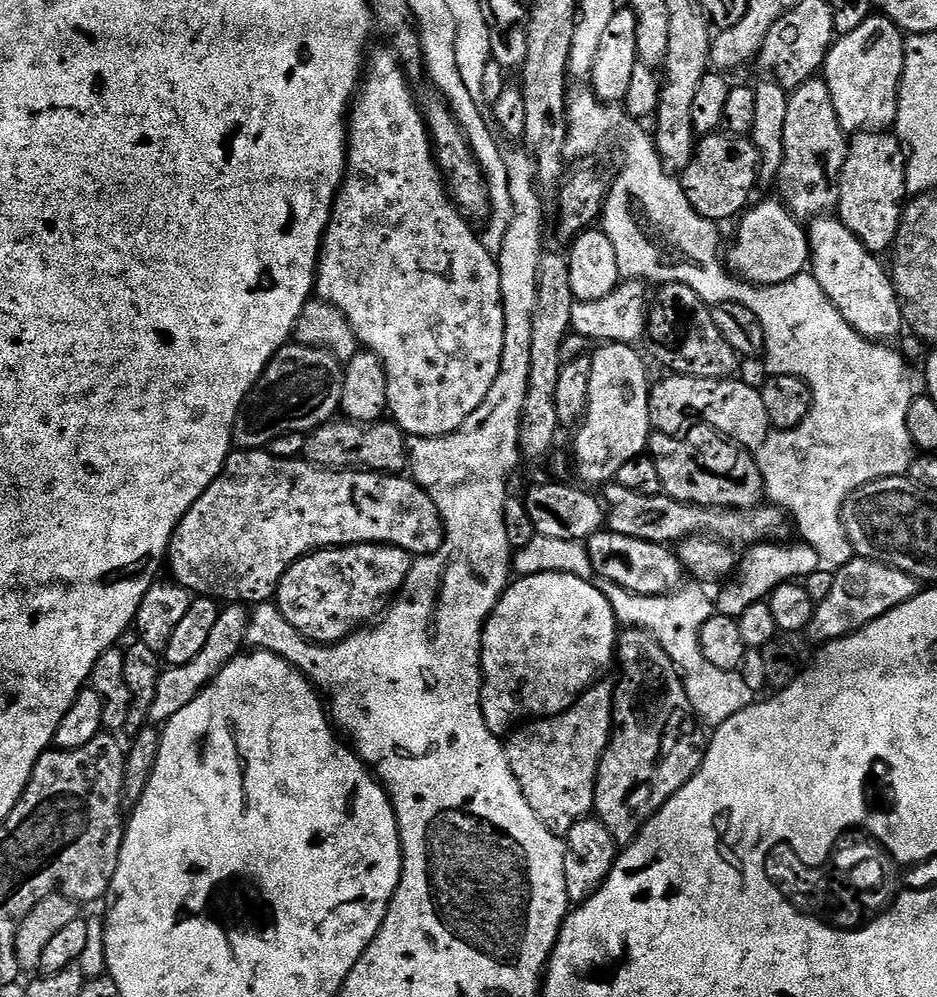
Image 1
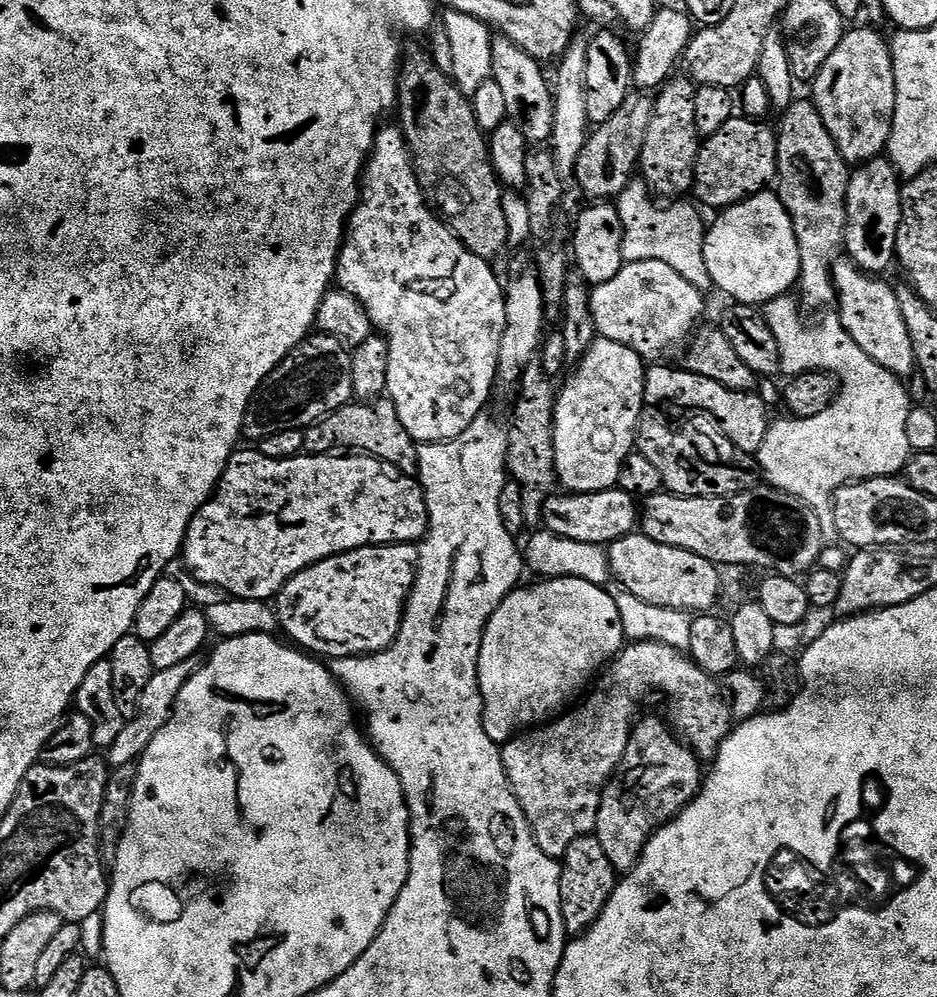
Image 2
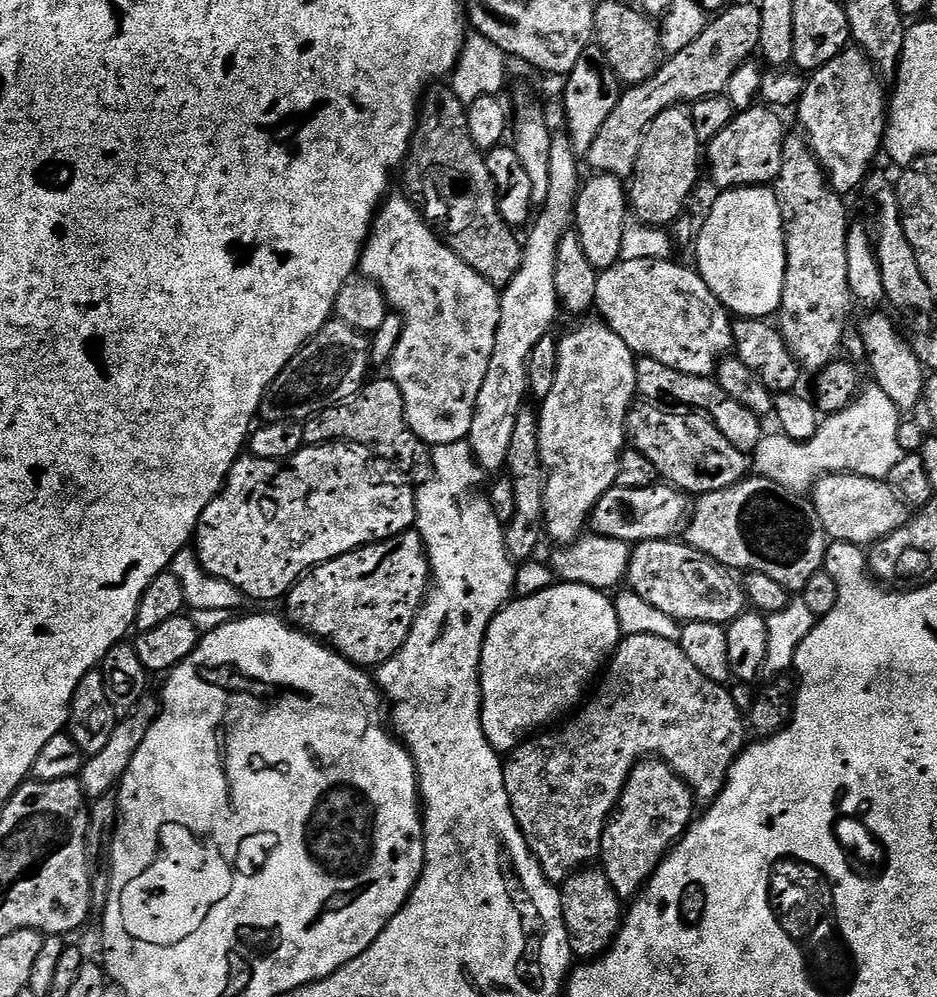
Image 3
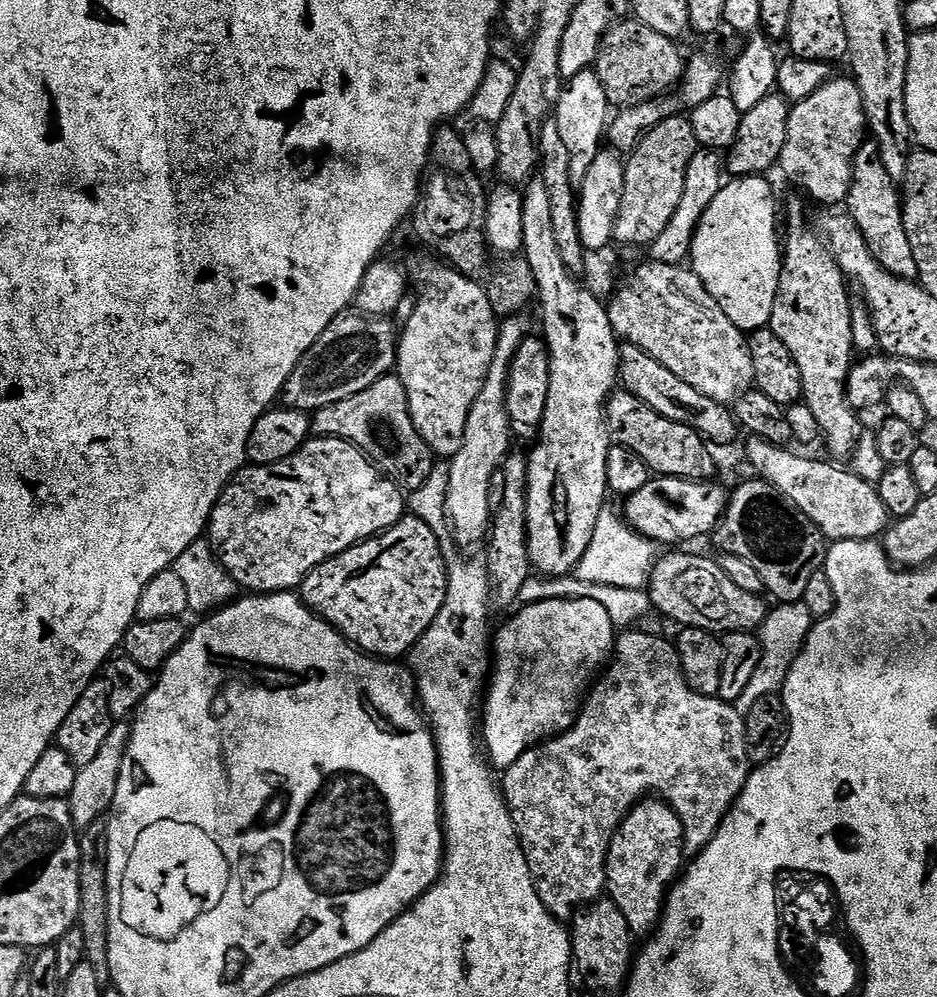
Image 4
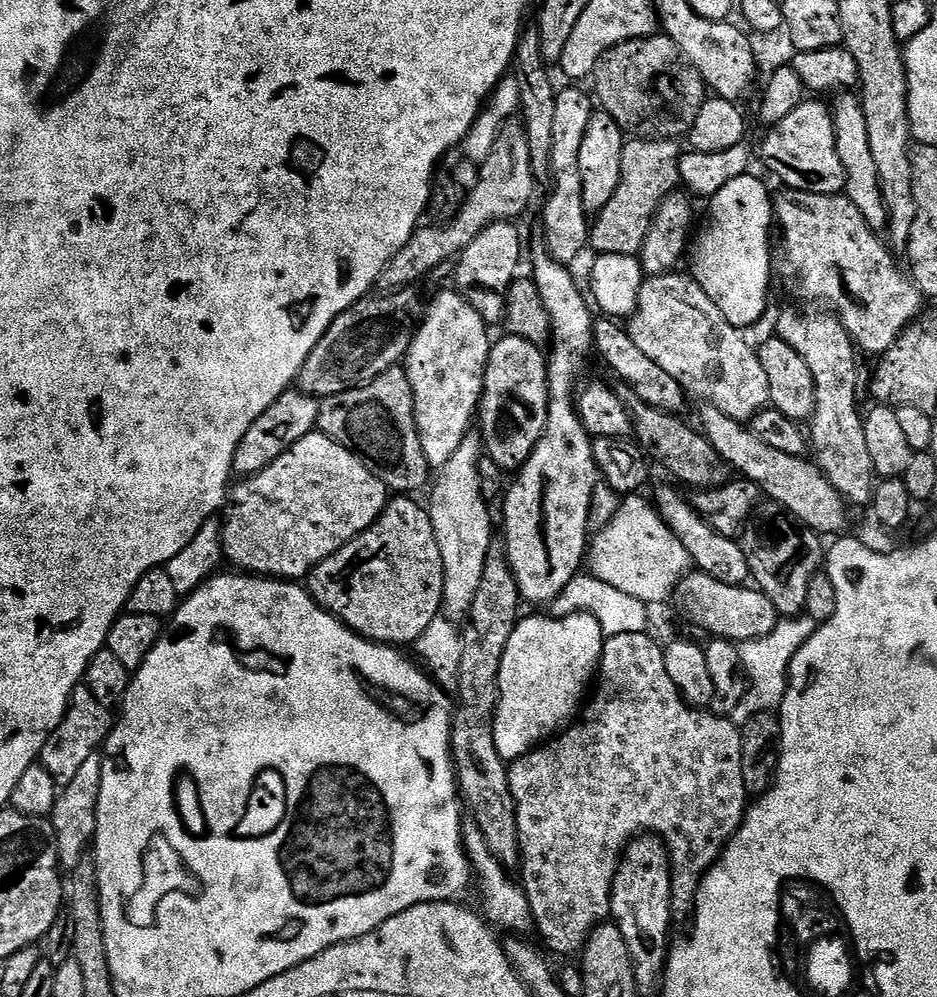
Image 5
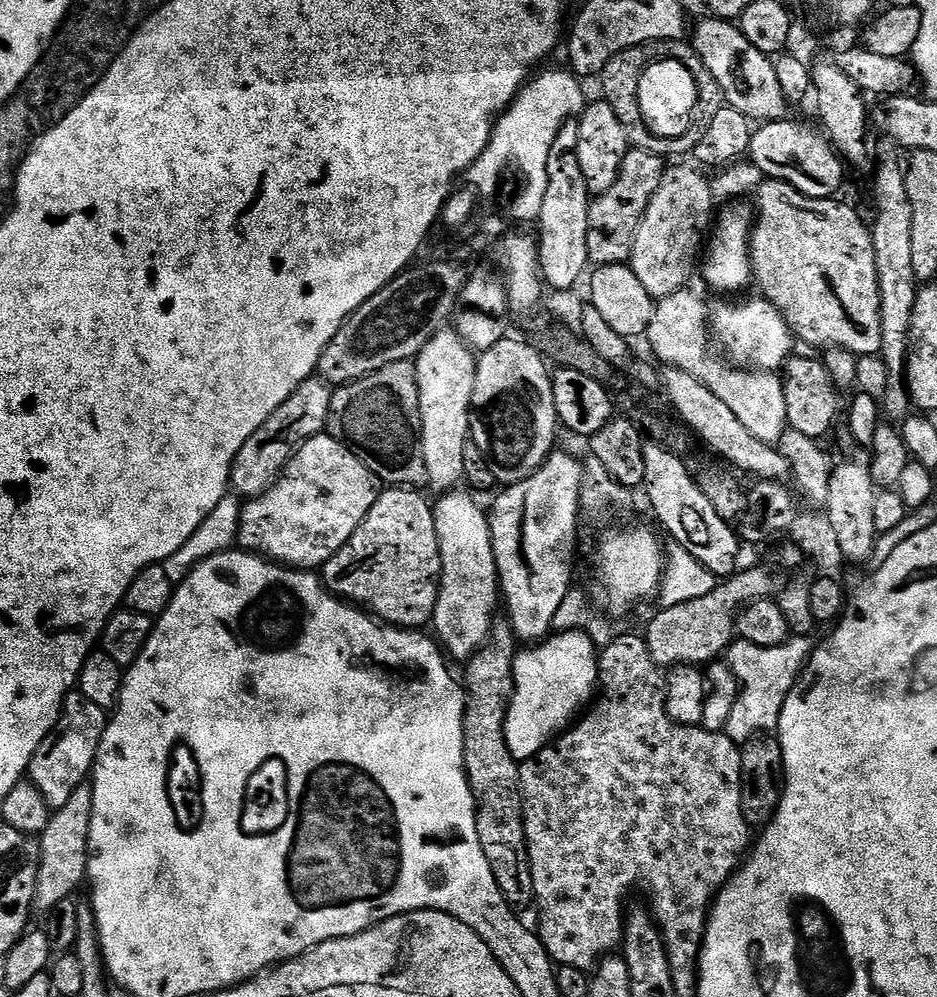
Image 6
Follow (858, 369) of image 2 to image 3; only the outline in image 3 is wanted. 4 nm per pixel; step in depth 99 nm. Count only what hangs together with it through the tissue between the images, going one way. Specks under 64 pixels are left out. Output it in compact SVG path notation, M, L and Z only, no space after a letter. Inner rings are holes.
M867 388L844 411L824 416L816 436L804 443L783 434L765 435L750 456L755 475L765 476L767 480L778 482L778 486L786 486L801 494L811 493L817 480L837 472L887 480L902 457L898 446L898 426L902 413L880 388Z

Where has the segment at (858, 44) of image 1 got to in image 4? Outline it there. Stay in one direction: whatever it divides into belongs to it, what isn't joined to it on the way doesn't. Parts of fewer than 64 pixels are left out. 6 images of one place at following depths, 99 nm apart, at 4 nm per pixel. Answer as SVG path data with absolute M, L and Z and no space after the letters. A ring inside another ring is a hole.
M847 79L828 80L826 86L814 90L814 94L810 94L810 98L792 104L788 114L786 144L780 155L779 171L784 171L784 176L790 183L797 184L806 195L813 196L820 204L843 205L847 201L856 151L859 150L866 136L868 119L864 113L860 87L856 84L855 79Z

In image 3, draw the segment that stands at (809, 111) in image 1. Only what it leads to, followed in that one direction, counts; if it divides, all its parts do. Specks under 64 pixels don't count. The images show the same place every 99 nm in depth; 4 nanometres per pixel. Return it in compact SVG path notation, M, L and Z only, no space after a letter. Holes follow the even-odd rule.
M792 134L785 135L784 149L782 150L782 170L774 182L774 189L778 198L778 205L781 207L782 218L784 219L786 252L785 285L782 286L782 298L778 311L778 327L782 338L786 342L786 346L792 351L796 361L805 369L819 370L837 359L839 352L836 351L839 350L840 343L844 340L844 331L848 328L848 315L851 314L852 308L854 309L850 286L847 284L847 236L850 222L848 222L848 212L844 209L845 197L841 193L835 192L831 184L829 184L827 176L824 175L824 167L821 166L820 161L812 153L812 148L808 144L807 139L800 134L797 134L797 136L792 136Z

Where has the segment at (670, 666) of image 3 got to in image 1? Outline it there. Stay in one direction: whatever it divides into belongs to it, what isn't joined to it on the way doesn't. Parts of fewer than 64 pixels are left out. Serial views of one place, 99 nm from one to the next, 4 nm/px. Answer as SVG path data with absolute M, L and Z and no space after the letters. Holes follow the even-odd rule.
M597 679L562 714L525 722L506 740L510 770L514 770L530 810L557 834L566 834L596 807L598 766L612 737L614 684L604 679Z

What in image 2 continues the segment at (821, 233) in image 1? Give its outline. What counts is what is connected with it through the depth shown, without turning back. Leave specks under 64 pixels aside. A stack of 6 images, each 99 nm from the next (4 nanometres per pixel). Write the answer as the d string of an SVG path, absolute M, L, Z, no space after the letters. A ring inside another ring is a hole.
M837 258L832 267L832 285L836 287L838 315L846 334L878 362L890 374L907 378L917 367L914 346L910 346L910 334L906 334L906 321L898 310L895 287L879 275L868 275L849 258Z

